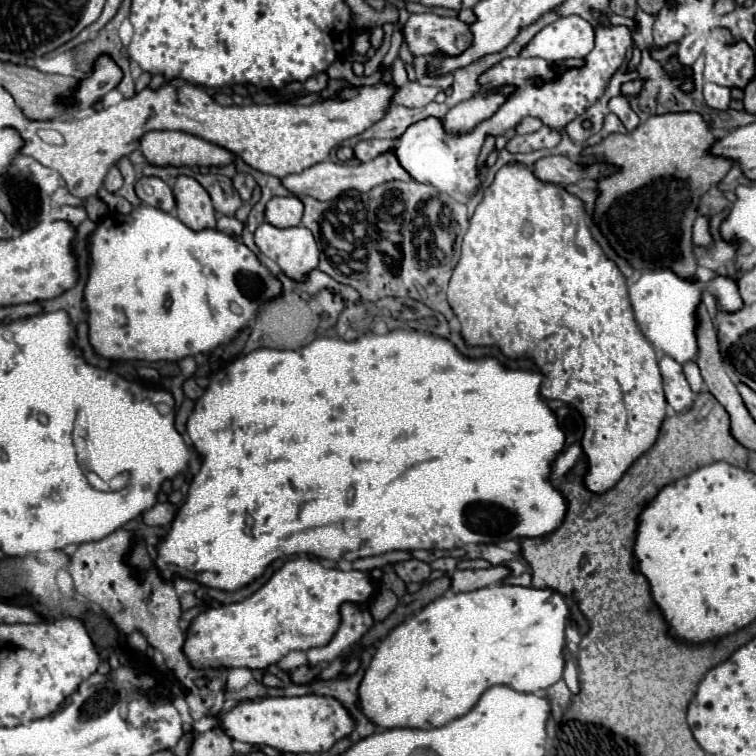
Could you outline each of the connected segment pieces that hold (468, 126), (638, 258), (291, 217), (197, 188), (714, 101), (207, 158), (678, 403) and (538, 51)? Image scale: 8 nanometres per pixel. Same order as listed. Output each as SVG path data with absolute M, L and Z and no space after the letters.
M503 86L479 96L473 96L461 104L457 104L455 108L451 108L447 112L447 116L443 118L443 126L449 134L457 134L457 132L469 132L473 130L479 122L491 118L495 114L495 110L507 100L507 96L513 92L511 86Z
M675 112L651 116L633 132L611 134L601 144L583 152L619 166L619 172L599 180L601 196L597 198L595 222L617 254L629 260L633 268L671 268L681 278L695 276L697 262L693 246L689 250L689 242L697 204L735 164L729 158L709 152L715 142L717 138L701 114Z
M275 196L267 202L265 218L279 228L299 226L303 216L303 202L297 196Z
M177 176L173 194L177 200L175 214L191 230L215 228L215 210L207 190L191 176Z
M705 82L703 96L705 96L707 106L711 106L715 110L727 110L729 100L731 100L731 88L719 86L719 84L713 84L713 82Z
M175 130L147 132L141 138L141 152L147 162L157 166L225 166L235 160L235 156L221 146Z
M663 356L663 360L659 360L659 370L661 370L661 376L663 376L663 384L665 384L667 404L675 412L681 412L681 410L689 408L695 394L691 392L687 380L685 380L681 364L677 364L669 356Z
M561 16L553 24L539 30L519 52L521 58L539 56L549 62L569 58L585 58L595 44L593 26L581 16Z

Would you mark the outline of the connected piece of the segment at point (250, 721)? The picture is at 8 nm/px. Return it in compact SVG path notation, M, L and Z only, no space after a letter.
M293 696L293 698L265 698L261 702L241 702L231 712L223 714L219 726L233 738L249 744L273 746L281 752L325 752L337 740L355 730L355 720L349 710L331 696Z

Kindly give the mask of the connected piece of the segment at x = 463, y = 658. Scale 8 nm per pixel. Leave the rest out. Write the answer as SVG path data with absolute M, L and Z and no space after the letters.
M495 584L473 592L445 594L399 624L379 644L359 686L361 708L381 728L437 728L467 714L479 696L495 684L509 684L517 692L533 694L547 690L563 678L567 626L575 628L569 604L551 588Z

